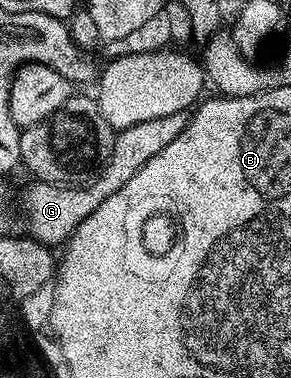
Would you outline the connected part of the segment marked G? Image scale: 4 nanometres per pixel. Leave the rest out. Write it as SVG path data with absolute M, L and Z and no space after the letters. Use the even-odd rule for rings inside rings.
M187 113L165 115L162 119L149 119L146 123L135 123L133 127L118 130L115 134L113 151L109 155L107 165L86 187L68 187L65 185L50 185L44 181L32 180L27 189L27 229L26 232L36 241L48 247L62 246L70 238L80 223L89 219L109 195L117 195L157 151L165 151L181 131L185 131L189 117Z

